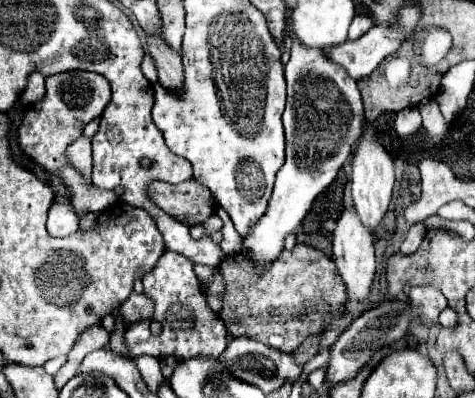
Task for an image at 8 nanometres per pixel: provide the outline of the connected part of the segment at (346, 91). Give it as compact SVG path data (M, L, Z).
M294 39L292 57L284 69L286 69L286 83L288 83L288 103L286 103L286 111L282 117L284 129L286 129L286 163L276 175L276 185L274 185L274 193L272 193L268 211L252 227L250 235L244 237L244 249L242 249L260 267L268 267L268 263L280 255L280 251L284 249L284 237L302 223L302 219L306 217L306 213L312 207L312 201L324 189L328 189L332 185L340 167L352 155L352 149L358 143L360 135L364 133L364 123L366 123L364 105L362 105L360 91L356 87L356 81L350 79L350 75L346 75L346 71L340 65L332 63L326 57L324 49L308 49Z

